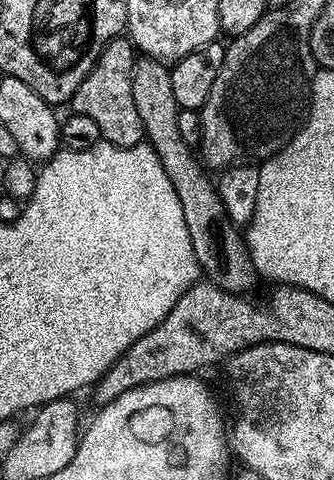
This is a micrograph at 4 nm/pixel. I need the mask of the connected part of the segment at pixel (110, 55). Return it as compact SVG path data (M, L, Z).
M127 36L114 38L85 76L77 92L69 103L70 109L81 116L90 116L101 128L103 141L113 146L137 146L144 141L141 116L137 116L137 107L133 105L133 68L137 51Z

